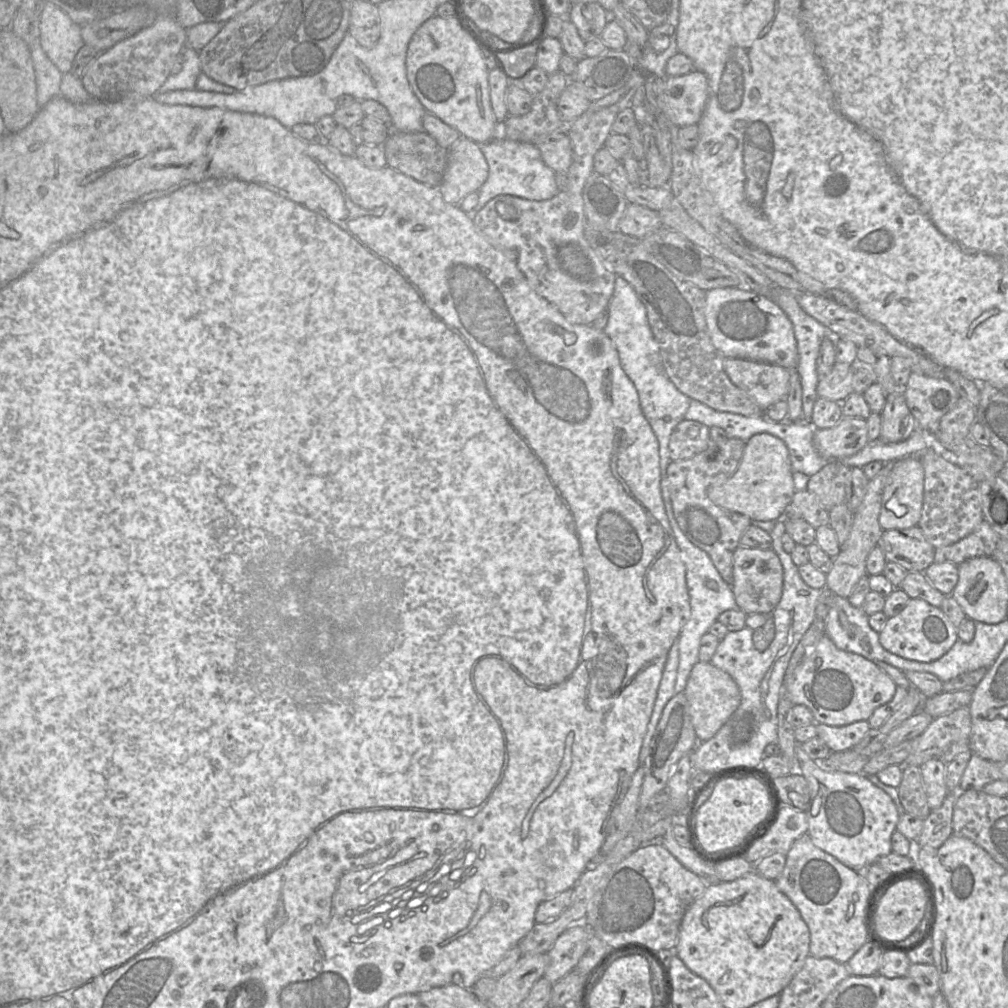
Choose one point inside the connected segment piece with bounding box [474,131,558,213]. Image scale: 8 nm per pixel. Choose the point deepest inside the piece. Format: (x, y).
(515, 168)

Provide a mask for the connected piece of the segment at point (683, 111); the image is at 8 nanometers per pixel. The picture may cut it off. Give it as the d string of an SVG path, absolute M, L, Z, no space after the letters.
M694 70L682 76L663 78L659 105L671 122L678 127L696 125L709 96L705 74Z

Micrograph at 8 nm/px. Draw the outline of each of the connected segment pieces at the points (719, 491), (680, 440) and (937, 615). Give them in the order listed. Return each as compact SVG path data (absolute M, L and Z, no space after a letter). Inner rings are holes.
M762 432L746 440L742 458L734 474L724 483L710 485L707 495L716 505L747 515L750 519L777 521L790 505L795 491L786 444L779 437Z
M683 419L671 433L669 456L672 461L688 459L704 451L710 440L709 427L695 420Z
M910 598L901 612L887 619L879 632L879 641L886 650L902 658L931 662L948 652L959 639L957 632L958 628L939 607L919 598Z

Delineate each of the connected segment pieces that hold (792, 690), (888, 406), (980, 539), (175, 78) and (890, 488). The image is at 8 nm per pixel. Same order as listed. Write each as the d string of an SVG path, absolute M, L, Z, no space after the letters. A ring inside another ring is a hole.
M823 634L796 668L794 679L788 685L788 698L793 704L808 707L814 717L814 723L843 726L856 721L867 721L876 708L894 697L896 688L896 683L876 662L839 649ZM817 659L822 661L818 668L815 667Z
M897 389L886 397L886 403L880 412L881 430L879 439L884 442L901 442L910 437L917 429L903 394Z
M983 520L968 536L958 542L937 550L937 557L956 565L974 557L992 557L1000 537Z
M186 45L183 50L183 55L185 62L182 70L178 74L171 74L165 83L152 96L153 98L169 91L195 88L197 78L202 72L199 52Z
M903 457L892 463L887 484L883 490L879 524L883 530L906 529L917 526L921 518L924 495L924 469L920 459Z

